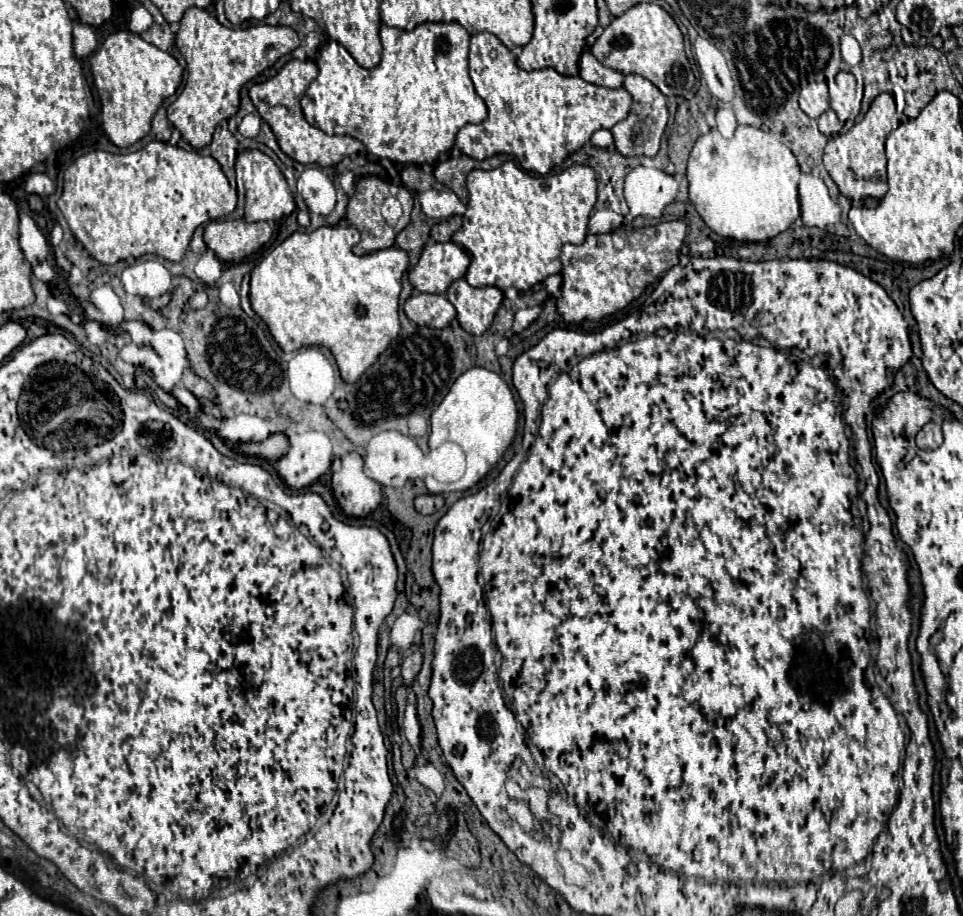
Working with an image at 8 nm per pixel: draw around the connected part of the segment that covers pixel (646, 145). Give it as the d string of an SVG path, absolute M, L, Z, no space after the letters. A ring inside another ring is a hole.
M626 75L624 79L624 89L634 97L632 101L632 111L630 115L616 123L610 131L614 135L614 145L616 149L626 155L626 157L634 157L634 155L648 155L654 157L658 153L658 145L662 139L662 133L666 129L668 123L668 109L666 109L666 97L660 93L658 87L654 87L648 79L644 79L642 75Z

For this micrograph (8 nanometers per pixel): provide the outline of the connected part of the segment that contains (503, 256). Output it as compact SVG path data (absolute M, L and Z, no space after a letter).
M512 159L502 163L498 169L482 171L476 169L468 175L468 209L460 231L452 235L452 241L462 245L470 255L470 267L466 281L472 287L516 287L528 291L532 285L544 281L548 275L560 273L560 251L564 243L582 243L588 235L588 217L596 203L596 175L586 165L572 165L558 175L532 175L514 165Z

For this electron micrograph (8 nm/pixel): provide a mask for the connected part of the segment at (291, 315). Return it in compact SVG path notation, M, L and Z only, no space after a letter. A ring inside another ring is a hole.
M320 227L314 233L296 231L252 269L250 279L250 305L268 325L280 349L284 353L292 353L308 345L328 347L338 363L340 377L346 383L358 381L358 377L400 333L398 295L402 289L402 275L408 267L408 255L400 247L390 247L358 257L352 253L356 243L358 233L354 227Z

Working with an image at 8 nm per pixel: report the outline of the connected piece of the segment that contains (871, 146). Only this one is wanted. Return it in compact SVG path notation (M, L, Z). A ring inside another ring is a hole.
M880 93L860 123L856 123L848 133L832 137L824 147L824 167L838 185L840 193L850 201L860 201L866 197L880 199L888 191L884 141L888 133L900 124L896 117L896 106L896 100L890 93Z

